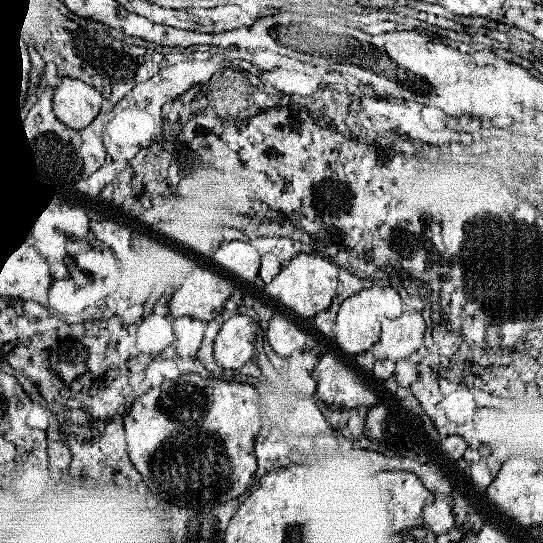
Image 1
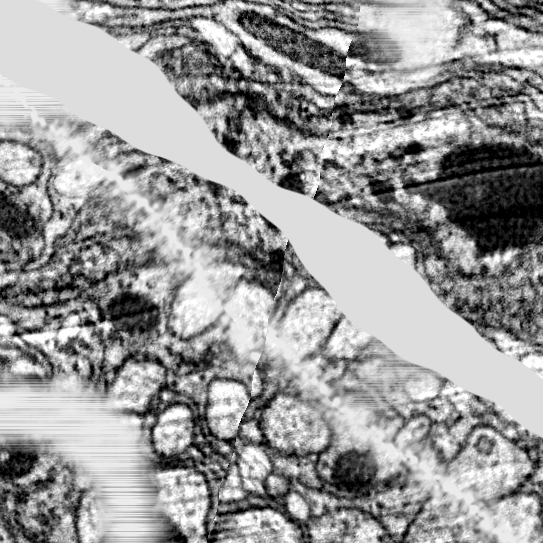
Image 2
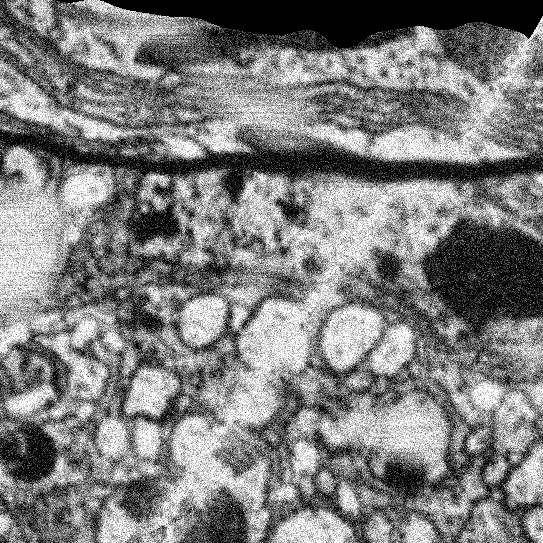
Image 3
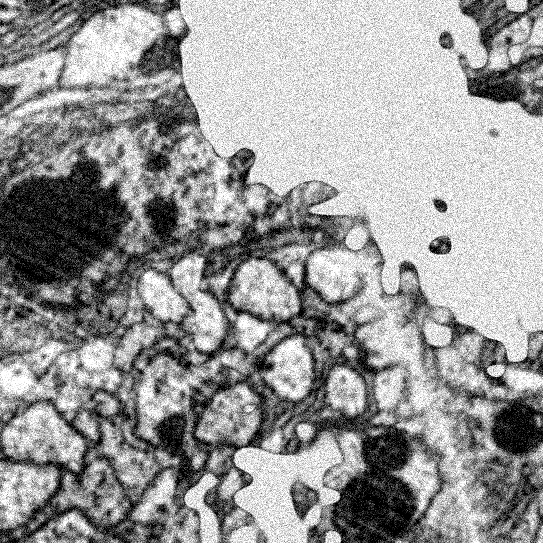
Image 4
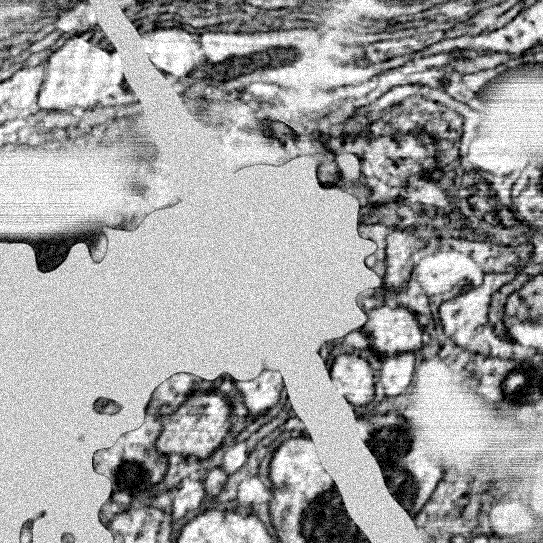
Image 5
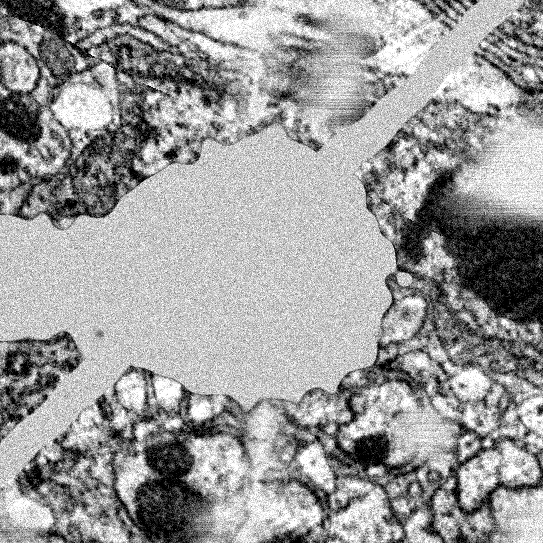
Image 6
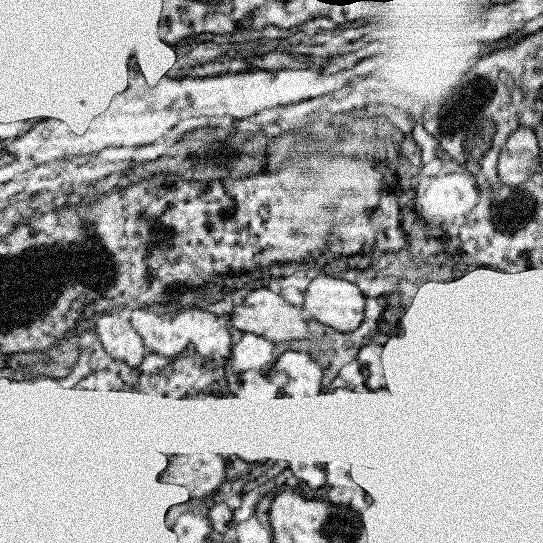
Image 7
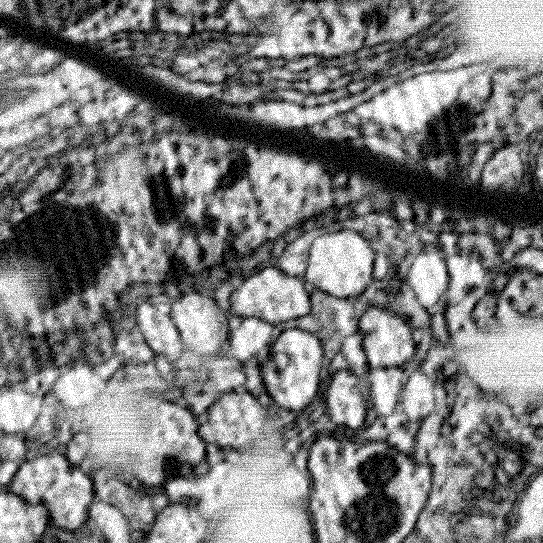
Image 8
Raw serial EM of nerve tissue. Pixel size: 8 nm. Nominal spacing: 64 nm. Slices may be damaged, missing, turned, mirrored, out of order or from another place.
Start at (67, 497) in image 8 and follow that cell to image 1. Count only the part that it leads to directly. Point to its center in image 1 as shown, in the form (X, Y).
(522, 496)

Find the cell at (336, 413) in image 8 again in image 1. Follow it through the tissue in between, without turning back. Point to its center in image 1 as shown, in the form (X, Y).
(234, 344)

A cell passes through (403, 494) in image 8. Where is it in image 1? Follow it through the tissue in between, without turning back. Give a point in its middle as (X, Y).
(194, 440)

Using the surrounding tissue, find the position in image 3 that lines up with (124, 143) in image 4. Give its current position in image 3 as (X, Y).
(426, 189)

